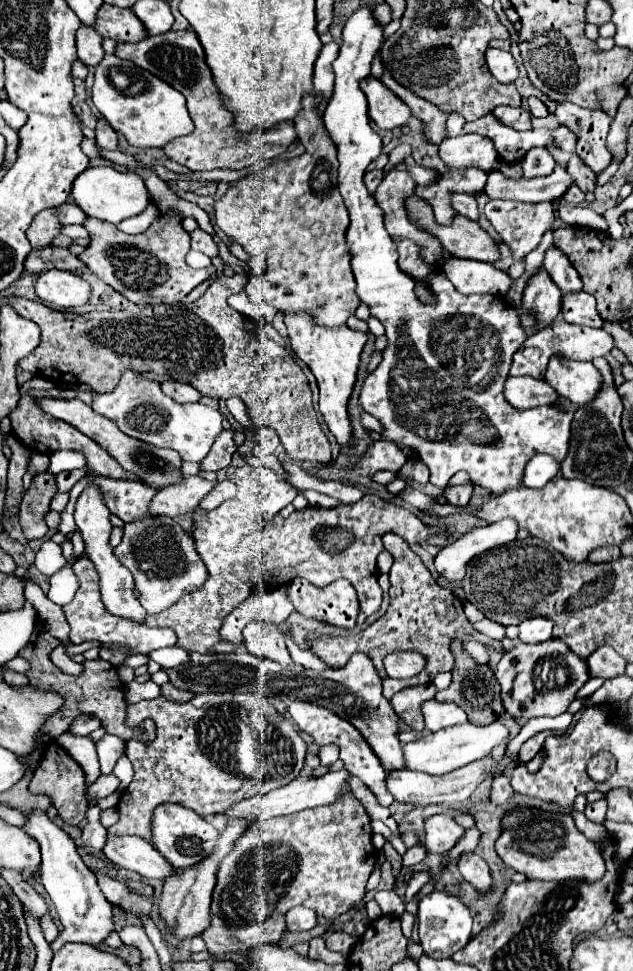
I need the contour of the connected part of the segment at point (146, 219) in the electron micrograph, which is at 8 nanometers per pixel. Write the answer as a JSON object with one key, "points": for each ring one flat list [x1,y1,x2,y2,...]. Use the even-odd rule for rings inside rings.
{"points":[[149,204,140,215,128,218,117,225,117,228,127,234,140,234,146,231,159,214,155,204]]}

